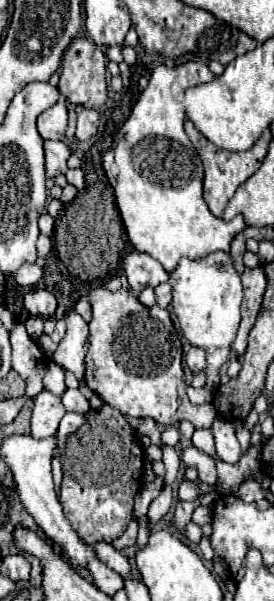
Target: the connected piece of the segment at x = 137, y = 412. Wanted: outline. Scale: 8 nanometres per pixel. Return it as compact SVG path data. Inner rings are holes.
M95 287L89 289L87 299L93 309L89 321L89 351L85 357L87 387L109 407L133 419L151 417L161 425L189 419L197 429L211 427L215 409L193 405L185 393L185 373L181 367L183 349L171 313L159 305L151 309L145 307L129 289L109 291Z

